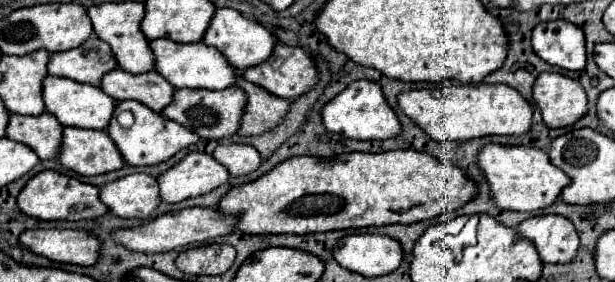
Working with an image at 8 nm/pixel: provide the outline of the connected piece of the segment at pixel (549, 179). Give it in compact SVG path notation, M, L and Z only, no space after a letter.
M488 143L482 147L478 155L478 165L490 183L496 205L508 211L546 209L560 197L560 191L572 181L564 171L552 165L548 153L538 147L524 147L524 145L504 147Z

